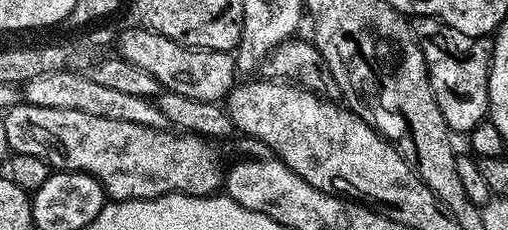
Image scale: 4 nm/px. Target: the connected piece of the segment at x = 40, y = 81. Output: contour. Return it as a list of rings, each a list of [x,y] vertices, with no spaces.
[[[66,69],[31,77],[31,81],[23,85],[24,102],[43,109],[79,109],[79,113],[91,113],[91,117],[108,117],[110,121],[131,121],[131,125],[147,125],[160,131],[170,126],[167,117],[163,117],[163,109],[153,99],[118,93],[116,89],[91,81],[89,74],[81,72],[80,75],[73,70]]]

